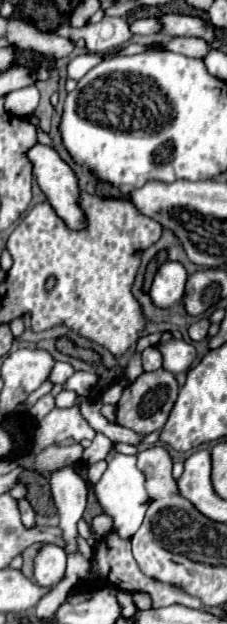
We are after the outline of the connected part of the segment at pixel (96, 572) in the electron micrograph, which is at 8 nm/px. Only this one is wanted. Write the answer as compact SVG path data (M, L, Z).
M107 534L105 542L99 540L97 542L97 552L91 558L91 578L81 580L79 588L83 590L91 590L91 588L99 588L99 586L117 586L123 592L145 592L151 596L153 608L161 608L161 606L171 606L171 604L181 604L187 608L203 608L203 602L199 598L193 598L191 594L187 594L185 590L181 590L179 586L167 584L167 582L157 582L155 578L145 576L141 570L137 570L137 562L133 558L131 546L129 546L129 538L121 538L119 534Z

